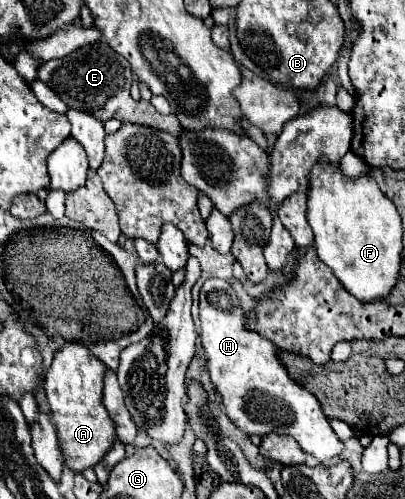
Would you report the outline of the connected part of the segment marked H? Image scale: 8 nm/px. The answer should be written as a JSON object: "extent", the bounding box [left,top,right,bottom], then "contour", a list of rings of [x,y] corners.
{"extent":[200,279,342,463],"contour":[[[208,279],[200,291],[202,347],[208,355],[210,381],[222,397],[224,413],[246,435],[290,435],[298,445],[326,463],[340,455],[342,443],[328,425],[318,399],[288,375],[278,357],[278,347],[256,331],[248,329],[248,317],[232,285],[224,279]]]}

